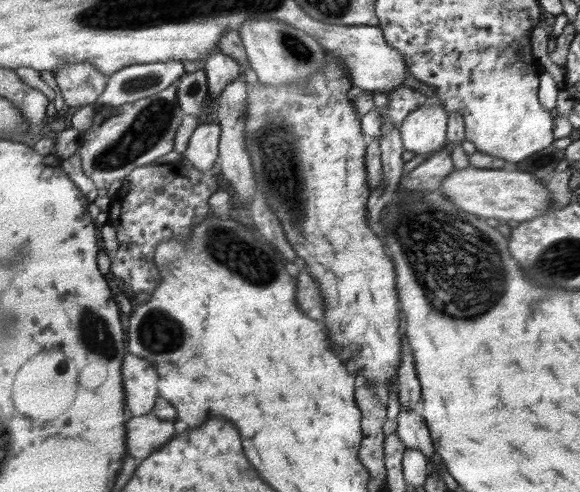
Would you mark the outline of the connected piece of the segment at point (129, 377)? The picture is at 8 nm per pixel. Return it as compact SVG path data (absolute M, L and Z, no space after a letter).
M126 353L121 372L129 416L139 417L152 412L159 397L158 374L154 367L143 357Z

